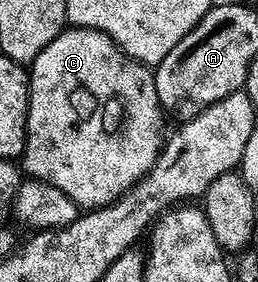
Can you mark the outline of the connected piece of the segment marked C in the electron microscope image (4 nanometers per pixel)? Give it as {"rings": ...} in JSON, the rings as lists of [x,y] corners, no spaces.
{"rings":[[[69,26],[61,31],[38,57],[30,64],[30,74],[28,76],[28,136],[24,139],[24,153],[22,156],[23,170],[28,173],[38,173],[39,178],[46,179],[53,183],[66,197],[70,197],[80,209],[95,209],[97,207],[107,207],[109,203],[120,198],[127,193],[137,181],[148,173],[154,165],[154,161],[160,156],[162,146],[162,135],[160,130],[164,127],[165,112],[162,110],[156,92],[156,77],[153,68],[146,63],[140,63],[137,59],[121,51],[120,46],[111,39],[109,35],[102,31],[96,31],[93,27]]]}

